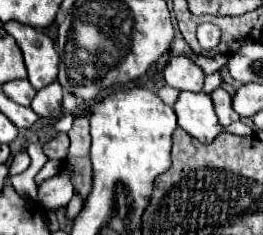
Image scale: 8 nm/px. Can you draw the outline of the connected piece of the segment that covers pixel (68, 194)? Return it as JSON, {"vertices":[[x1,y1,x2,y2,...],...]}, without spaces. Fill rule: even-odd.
{"vertices":[[66,167,58,175,54,175,52,179,46,179,44,183,40,183,38,201,50,211,66,207,68,201,72,199,72,193,74,193,70,177,72,177,72,167]]}

